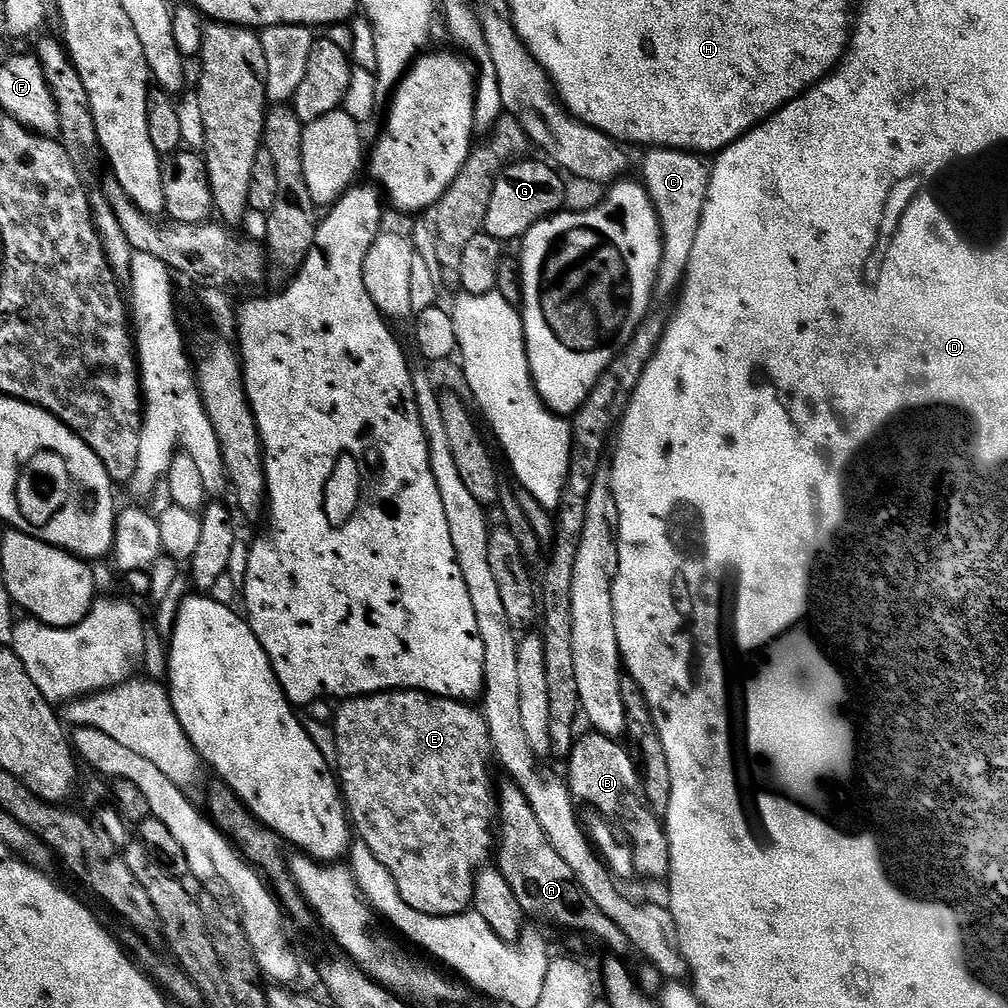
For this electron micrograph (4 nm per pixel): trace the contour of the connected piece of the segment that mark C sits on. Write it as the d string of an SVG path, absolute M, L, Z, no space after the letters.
M652 146L644 156L642 183L652 200L662 238L662 258L656 275L655 295L668 296L677 291L690 266L690 250L694 250L694 238L698 238L698 226L702 222L702 210L706 206L706 194L710 186L712 170L703 155L686 152L682 148Z

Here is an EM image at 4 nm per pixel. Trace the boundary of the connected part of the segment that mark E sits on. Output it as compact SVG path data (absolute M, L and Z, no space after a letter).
M411 688L356 694L341 704L344 705L340 709L337 707L334 712L336 733L334 771L355 835L357 832L364 839L363 847L367 852L374 854L374 858L378 858L378 862L382 862L382 866L390 870L390 878L394 878L398 894L402 894L402 902L406 902L406 906L414 906L414 910L431 916L454 916L457 912L465 911L472 902L472 880L476 876L476 869L481 867L487 861L484 859L487 856L489 859L494 852L494 784L492 788L492 776L488 773L488 763L490 765L493 763L494 753L483 711L476 709L475 712L471 703L462 700L434 696L423 690Z

